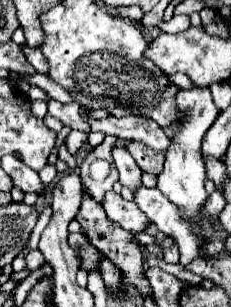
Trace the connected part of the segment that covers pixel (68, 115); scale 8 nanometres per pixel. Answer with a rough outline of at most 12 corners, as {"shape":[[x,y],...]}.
{"shape":[[48,99],[48,113],[70,129],[90,133],[80,117],[80,107]]}

